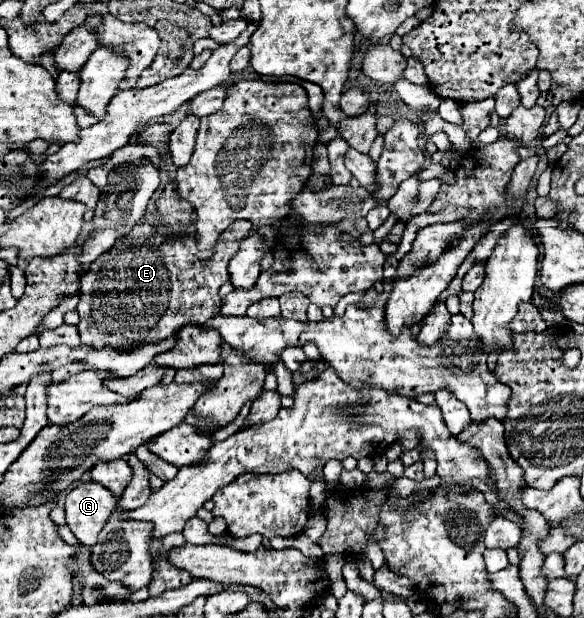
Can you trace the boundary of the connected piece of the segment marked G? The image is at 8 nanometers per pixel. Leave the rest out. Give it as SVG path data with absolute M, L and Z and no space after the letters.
M97 482L79 484L65 498L67 526L83 546L93 546L115 506L117 498L111 490Z

